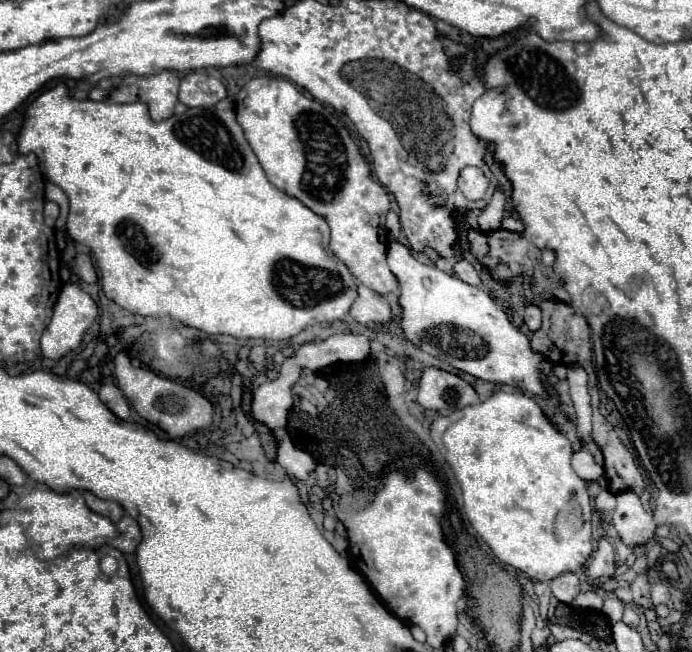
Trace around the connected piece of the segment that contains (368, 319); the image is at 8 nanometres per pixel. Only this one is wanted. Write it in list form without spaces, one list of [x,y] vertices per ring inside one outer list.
[[[359,286],[357,302],[353,302],[349,314],[361,324],[387,324],[393,320],[387,300],[367,286]]]

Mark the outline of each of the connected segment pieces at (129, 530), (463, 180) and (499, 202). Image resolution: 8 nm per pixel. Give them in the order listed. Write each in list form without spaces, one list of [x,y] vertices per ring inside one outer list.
[[[125,514],[117,522],[117,530],[119,530],[119,536],[109,540],[109,544],[123,554],[133,554],[137,544],[141,542],[141,530],[139,530],[137,522],[133,518],[129,518],[129,514]]]
[[[467,166],[459,174],[459,188],[467,200],[481,200],[485,196],[489,180],[481,168]]]
[[[497,188],[493,192],[493,198],[491,202],[487,204],[487,208],[481,212],[479,216],[479,226],[483,232],[489,232],[489,230],[497,230],[501,226],[501,220],[503,220],[503,210],[505,210],[505,194],[501,188]]]

